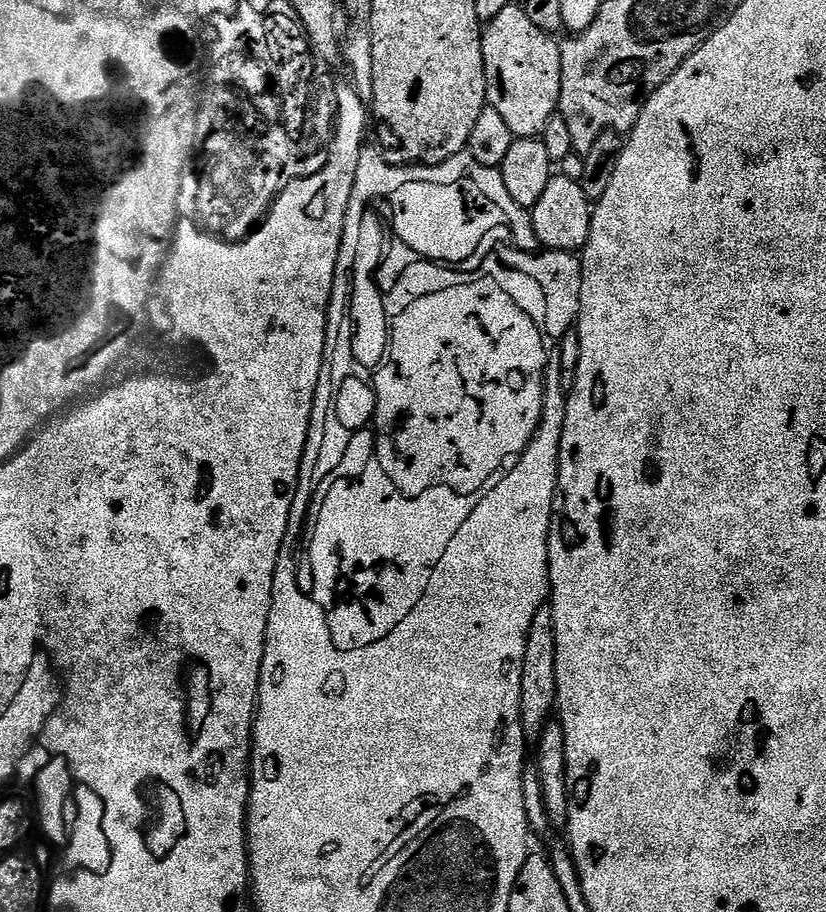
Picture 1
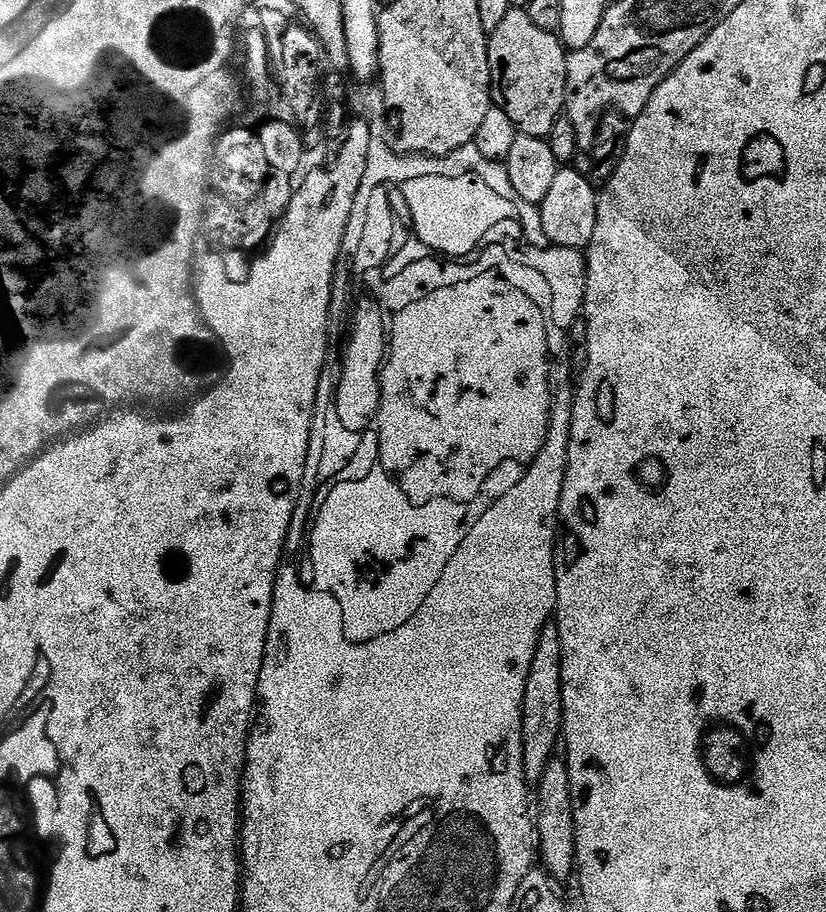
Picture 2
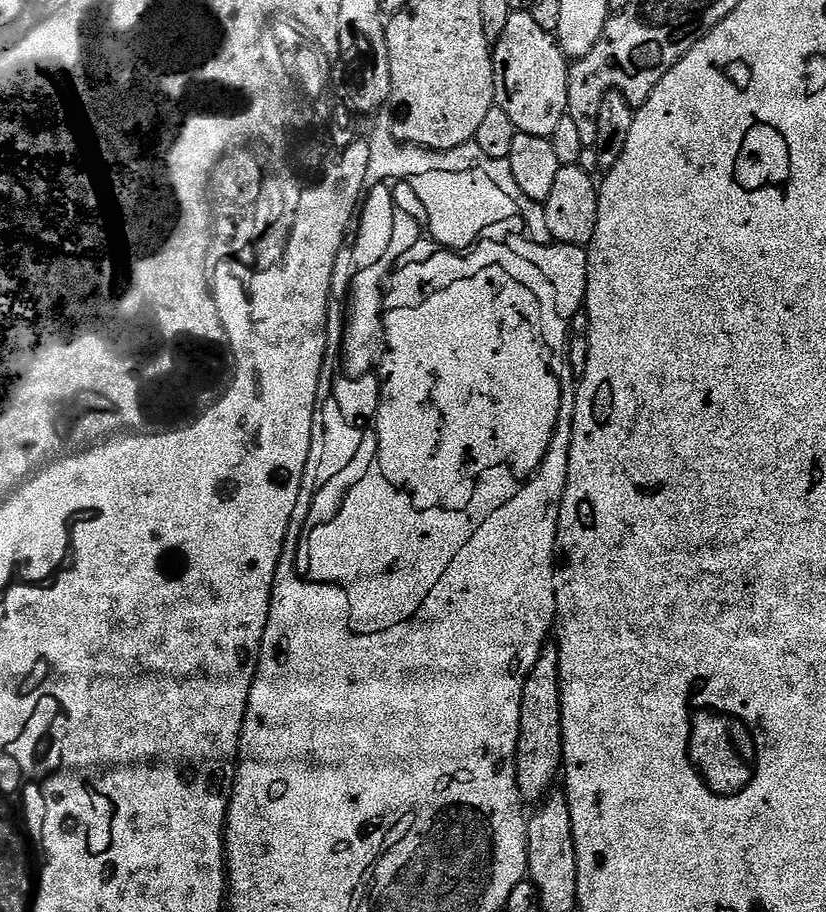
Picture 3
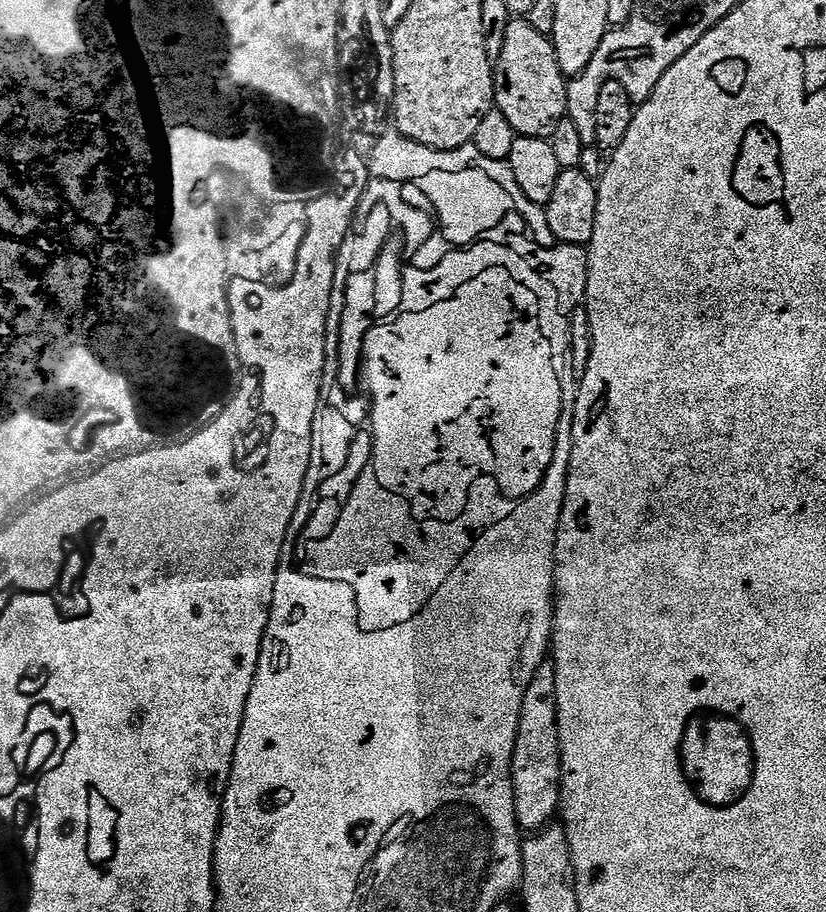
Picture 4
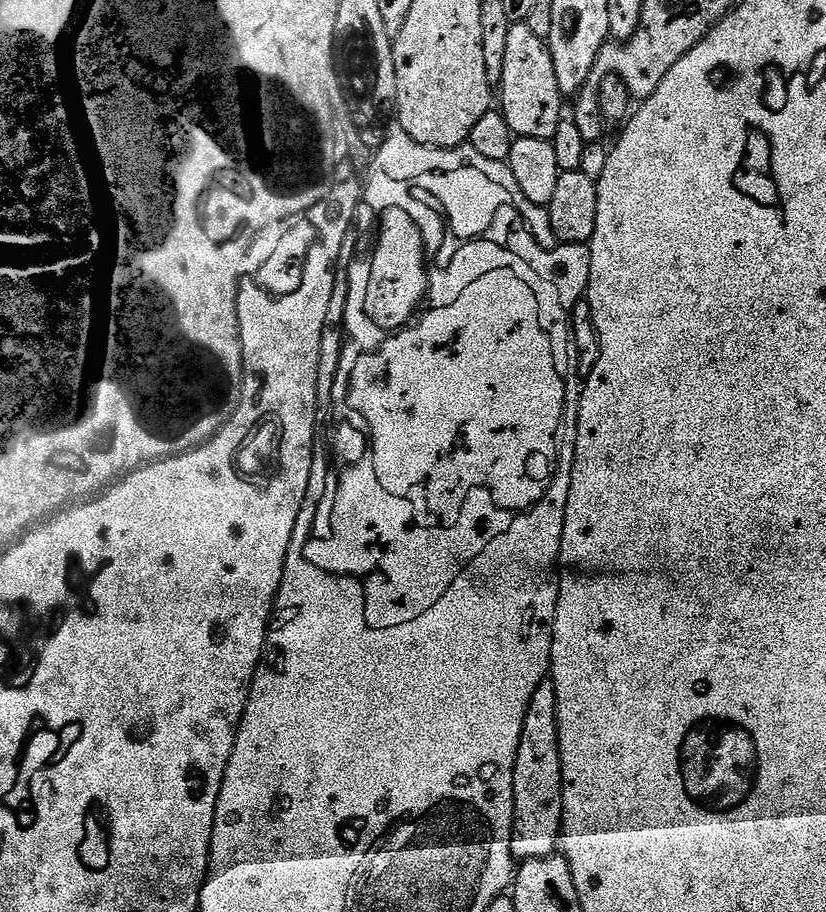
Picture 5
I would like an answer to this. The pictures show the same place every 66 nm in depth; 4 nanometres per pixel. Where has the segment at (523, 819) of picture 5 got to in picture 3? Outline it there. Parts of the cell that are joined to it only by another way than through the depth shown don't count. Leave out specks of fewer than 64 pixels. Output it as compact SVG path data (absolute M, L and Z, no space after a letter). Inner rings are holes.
M555 642L545 644L544 649L538 654L538 662L534 662L534 670L530 670L530 674L526 678L526 686L522 690L522 714L520 715L520 737L518 738L518 750L516 751L516 781L518 782L518 790L521 797L525 801L539 802L553 791L555 782L562 772L562 765L564 763L564 739L562 738L562 702L560 701L560 651Z

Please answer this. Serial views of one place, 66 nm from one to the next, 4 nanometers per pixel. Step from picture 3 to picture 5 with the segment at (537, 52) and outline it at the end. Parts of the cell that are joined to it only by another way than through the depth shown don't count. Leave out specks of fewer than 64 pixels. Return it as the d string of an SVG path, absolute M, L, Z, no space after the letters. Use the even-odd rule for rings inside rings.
M527 22L513 23L508 35L506 62L502 62L502 78L498 85L498 104L516 138L525 136L551 141L565 115L566 100L560 94L558 74L554 74L554 58L546 41L531 32Z

